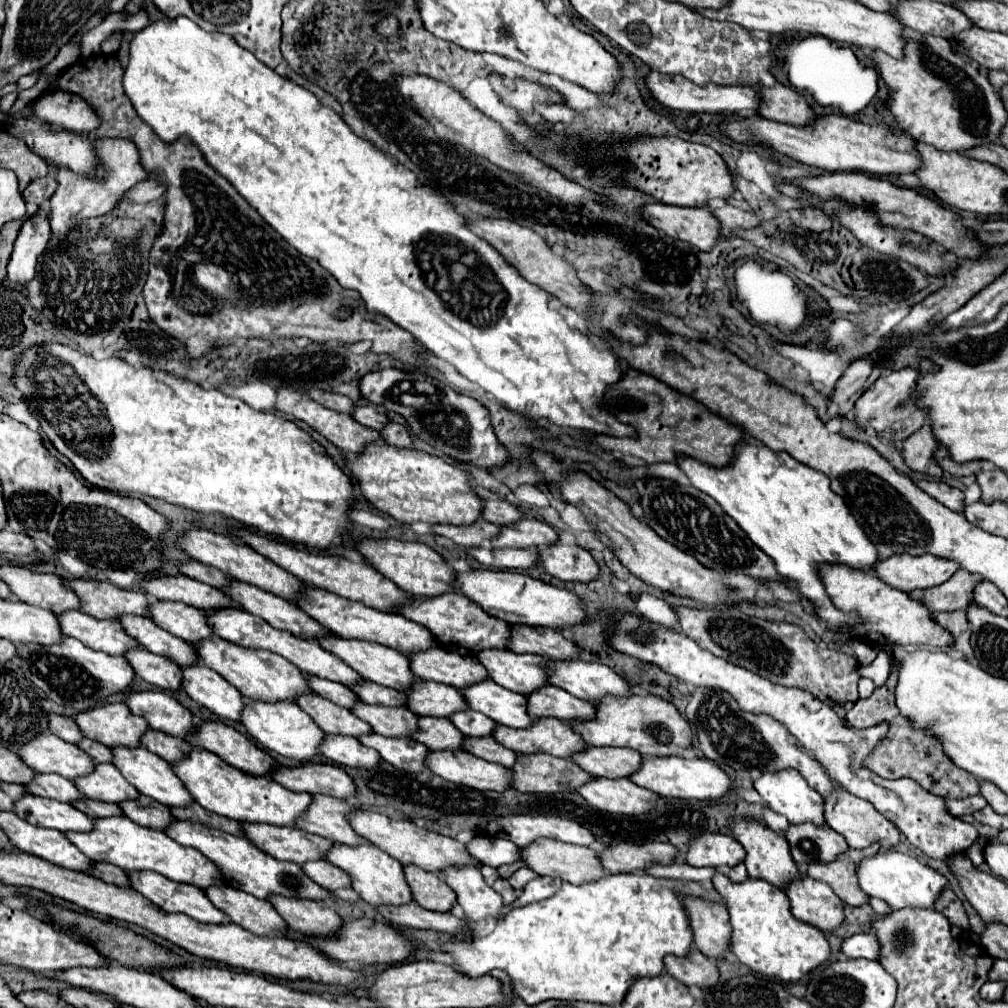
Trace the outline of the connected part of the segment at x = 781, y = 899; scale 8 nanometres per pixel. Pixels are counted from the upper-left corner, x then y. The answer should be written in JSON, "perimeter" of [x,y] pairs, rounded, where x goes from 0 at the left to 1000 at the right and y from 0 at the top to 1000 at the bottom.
{"perimeter":[[[710,866],[706,878],[720,892],[724,916],[726,916],[726,936],[724,943],[734,955],[742,957],[746,963],[770,969],[780,975],[790,975],[804,967],[810,959],[821,953],[823,938],[817,926],[806,918],[792,914],[782,896],[782,888],[756,872],[740,872],[738,876],[726,876],[718,866]]]}

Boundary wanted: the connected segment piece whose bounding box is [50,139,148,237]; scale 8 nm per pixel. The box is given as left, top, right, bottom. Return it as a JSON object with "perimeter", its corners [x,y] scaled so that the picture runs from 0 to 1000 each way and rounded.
{"perimeter":[[[95,138],[93,146],[99,154],[99,162],[103,164],[103,168],[107,172],[103,182],[95,182],[93,178],[83,176],[83,174],[75,174],[67,168],[56,168],[58,188],[56,188],[54,195],[50,197],[52,221],[58,221],[58,225],[54,225],[54,229],[52,229],[54,233],[67,235],[67,231],[73,229],[75,221],[111,209],[123,189],[133,186],[137,180],[147,178],[147,172],[139,164],[137,148],[131,140],[127,140],[127,138]]]}

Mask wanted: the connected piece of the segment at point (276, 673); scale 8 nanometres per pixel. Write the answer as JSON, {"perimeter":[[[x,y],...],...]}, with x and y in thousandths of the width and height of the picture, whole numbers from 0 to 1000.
{"perimeter":[[[218,632],[202,634],[194,640],[194,644],[204,662],[218,668],[226,678],[230,678],[242,691],[246,691],[250,695],[262,695],[262,697],[294,695],[298,689],[312,688],[306,682],[304,670],[296,662],[290,662],[290,658],[286,658],[286,654],[282,654],[278,650],[270,650],[268,646],[234,642],[232,638],[226,638]]]}

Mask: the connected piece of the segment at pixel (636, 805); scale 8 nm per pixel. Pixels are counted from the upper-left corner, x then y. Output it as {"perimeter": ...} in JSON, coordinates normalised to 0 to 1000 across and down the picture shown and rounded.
{"perimeter":[[[589,773],[573,787],[591,803],[611,809],[637,809],[651,801],[655,789],[633,781],[625,773]]]}

